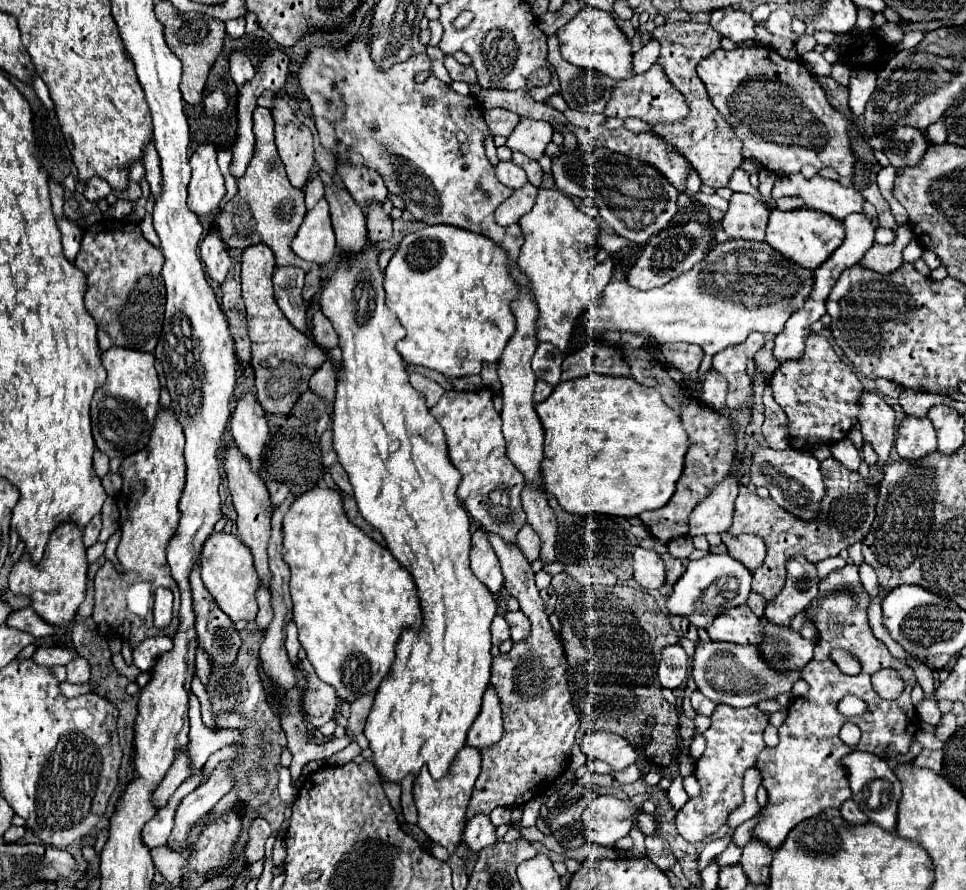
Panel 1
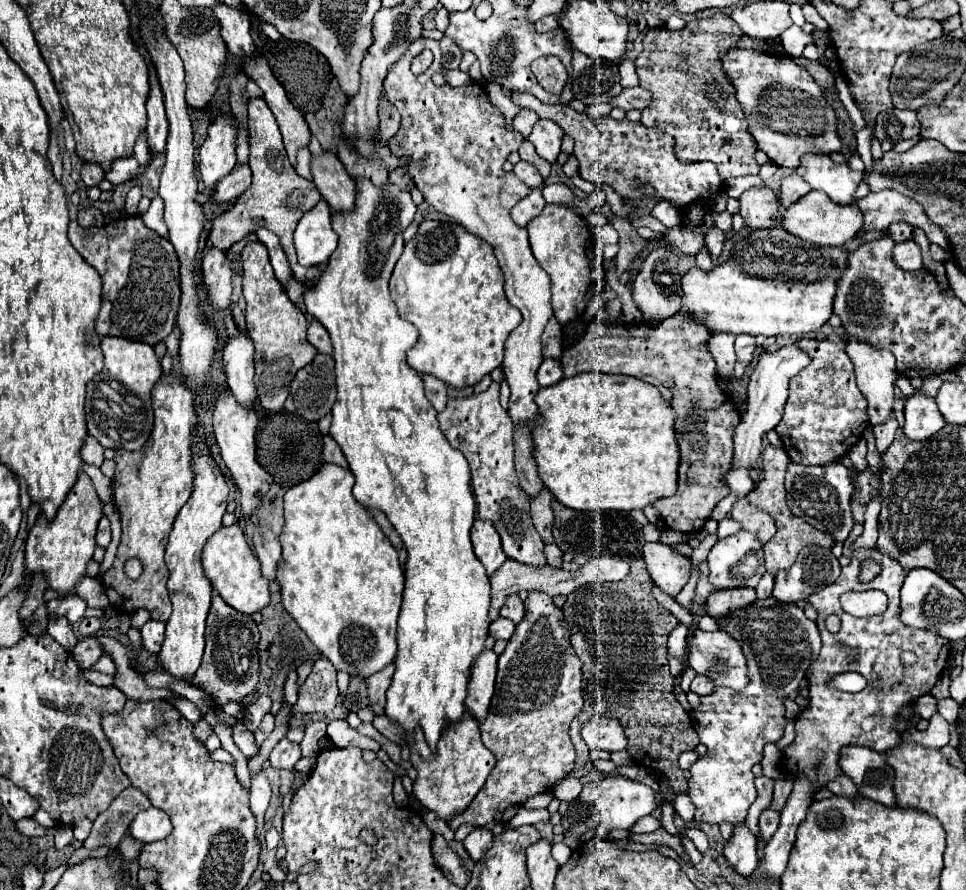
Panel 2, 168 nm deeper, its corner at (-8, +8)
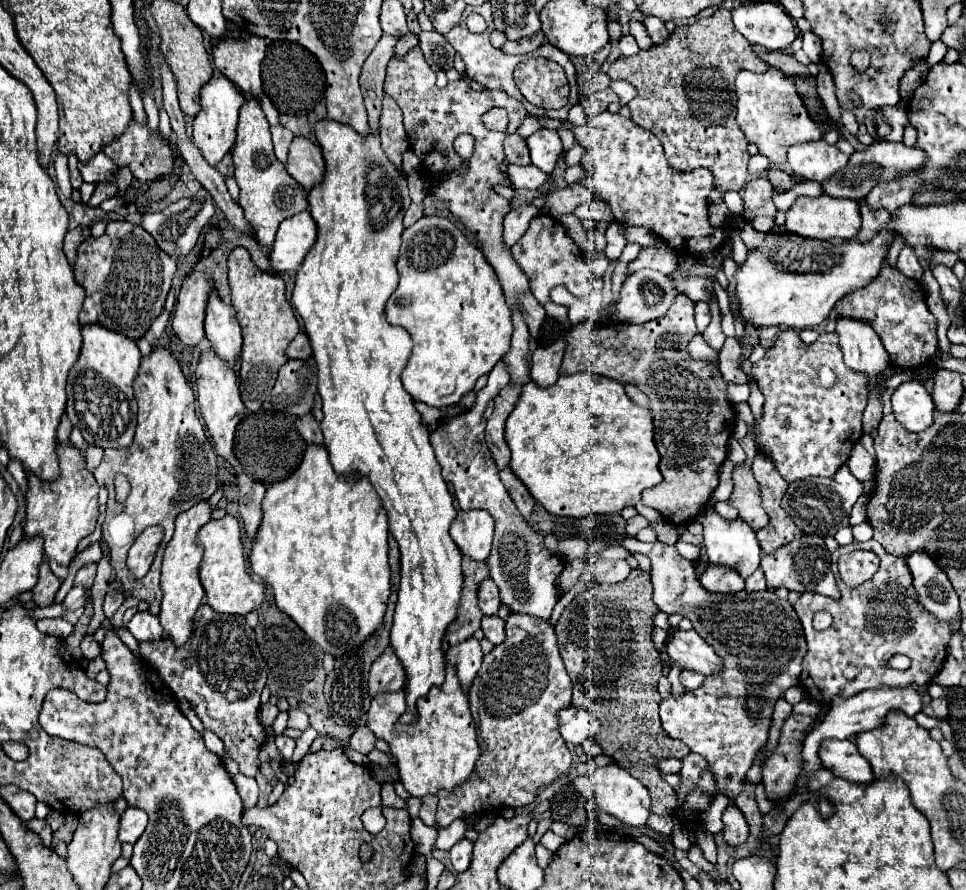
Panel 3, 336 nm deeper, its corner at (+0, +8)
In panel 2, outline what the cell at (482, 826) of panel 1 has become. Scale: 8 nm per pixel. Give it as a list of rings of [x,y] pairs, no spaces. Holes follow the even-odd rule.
[[[479,827],[479,829],[475,829],[473,833],[469,833],[469,835],[465,837],[463,845],[465,845],[469,857],[471,857],[473,861],[479,861],[479,859],[487,853],[487,849],[493,845],[493,833],[491,833],[489,829],[481,829],[481,827]]]

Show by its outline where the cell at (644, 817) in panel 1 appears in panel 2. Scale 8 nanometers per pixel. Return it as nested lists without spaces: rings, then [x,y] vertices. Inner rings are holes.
[[[643,817],[631,827],[633,833],[651,833],[657,829],[659,829],[659,819],[655,819],[655,817]]]

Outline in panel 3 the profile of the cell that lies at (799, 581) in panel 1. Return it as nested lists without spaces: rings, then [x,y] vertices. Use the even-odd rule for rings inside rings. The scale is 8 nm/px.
[[[803,535],[801,539],[787,543],[785,547],[777,549],[775,553],[761,557],[761,569],[765,573],[767,585],[771,589],[787,587],[789,591],[797,591],[797,593],[815,591],[815,593],[821,593],[821,595],[839,597],[839,589],[835,585],[835,577],[833,577],[833,571],[829,569],[829,561],[827,561],[825,553],[827,551],[825,551],[823,537]]]

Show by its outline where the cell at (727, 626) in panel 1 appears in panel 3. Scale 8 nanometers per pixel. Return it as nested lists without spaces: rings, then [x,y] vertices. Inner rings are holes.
[[[709,565],[701,575],[701,585],[711,593],[739,593],[743,591],[743,579],[735,569]]]

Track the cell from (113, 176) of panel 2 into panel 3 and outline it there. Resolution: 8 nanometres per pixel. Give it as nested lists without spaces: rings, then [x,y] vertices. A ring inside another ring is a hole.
[[[97,153],[89,163],[81,163],[79,171],[83,175],[85,181],[89,183],[101,183],[107,179],[113,179],[113,175],[117,173],[117,165],[115,161],[111,161],[111,157],[105,157],[105,153]]]

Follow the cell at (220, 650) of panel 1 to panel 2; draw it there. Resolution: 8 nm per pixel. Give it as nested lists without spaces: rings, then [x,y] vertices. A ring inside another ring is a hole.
[[[213,593],[211,611],[205,629],[205,655],[199,671],[187,681],[193,687],[201,687],[209,697],[213,697],[215,707],[227,703],[243,705],[247,695],[253,695],[259,685],[259,629],[251,615],[243,615],[231,609],[217,593]]]

